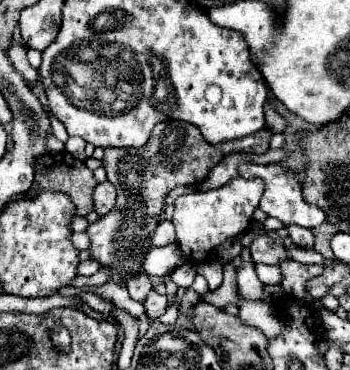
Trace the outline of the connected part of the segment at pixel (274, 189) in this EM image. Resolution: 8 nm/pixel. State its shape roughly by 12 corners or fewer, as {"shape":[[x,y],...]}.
{"shape":[[240,164],[260,178],[260,210],[282,224],[316,228],[326,214],[302,200],[300,180],[278,166]]}

